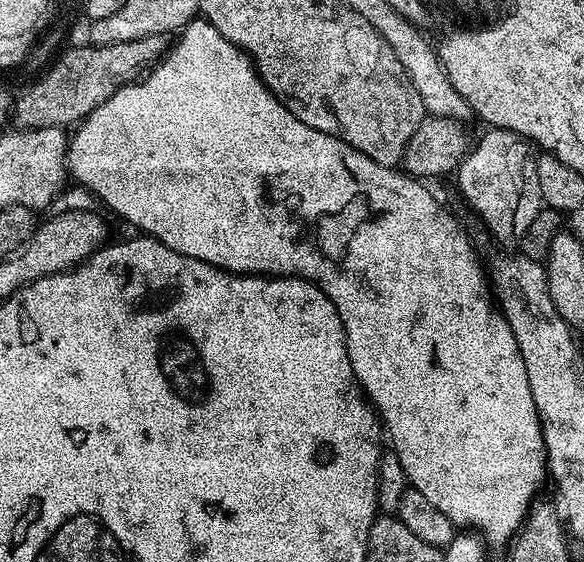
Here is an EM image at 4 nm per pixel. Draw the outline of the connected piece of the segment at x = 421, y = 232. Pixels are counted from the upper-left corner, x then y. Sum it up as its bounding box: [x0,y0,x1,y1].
[67,17,548,544]

